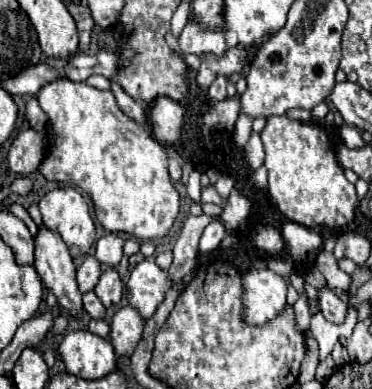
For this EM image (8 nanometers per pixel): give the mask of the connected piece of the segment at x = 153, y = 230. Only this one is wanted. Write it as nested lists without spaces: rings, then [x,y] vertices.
[[[60,77],[40,89],[38,101],[50,119],[48,153],[38,171],[48,181],[66,181],[68,185],[78,185],[84,189],[92,197],[96,217],[106,231],[124,231],[140,237],[142,241],[164,237],[174,225],[180,207],[180,197],[168,175],[168,157],[164,145],[160,145],[160,141],[154,139],[146,127],[138,125],[120,111],[112,91],[100,91],[86,83]]]

